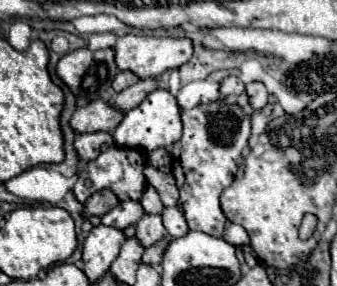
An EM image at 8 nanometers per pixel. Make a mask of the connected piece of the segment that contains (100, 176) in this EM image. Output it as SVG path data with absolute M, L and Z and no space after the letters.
M108 147L108 151L102 151L100 157L88 163L88 169L80 173L76 185L74 185L74 195L80 203L84 203L92 191L100 191L100 187L112 187L116 191L118 199L142 199L142 193L146 189L146 179L144 179L144 167L146 167L146 155L140 151L132 149L120 149L120 147Z

